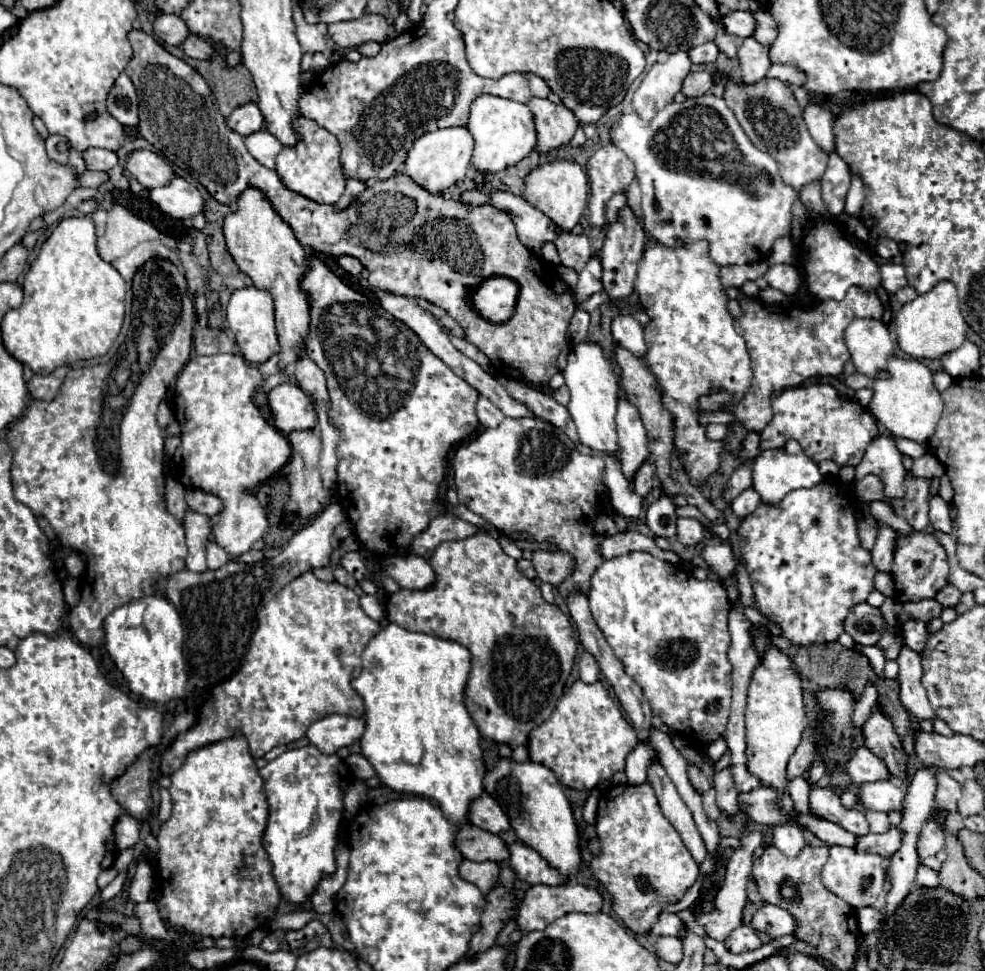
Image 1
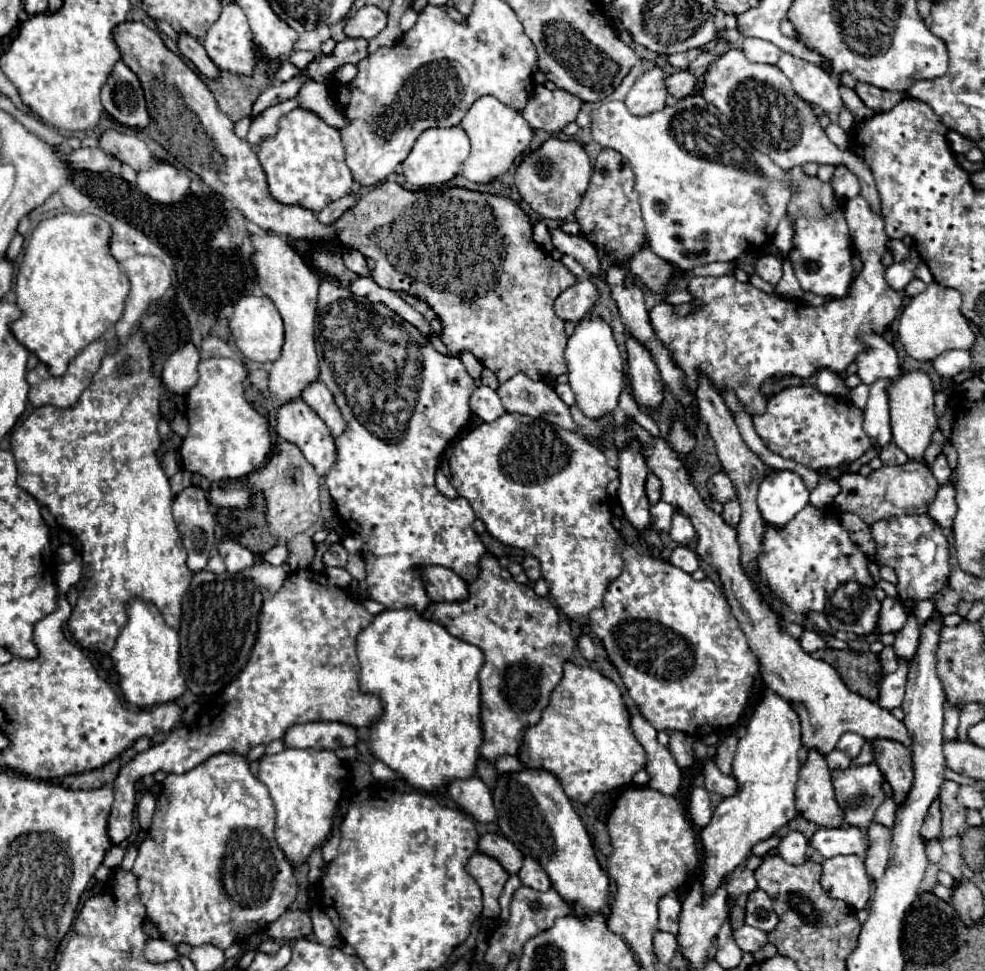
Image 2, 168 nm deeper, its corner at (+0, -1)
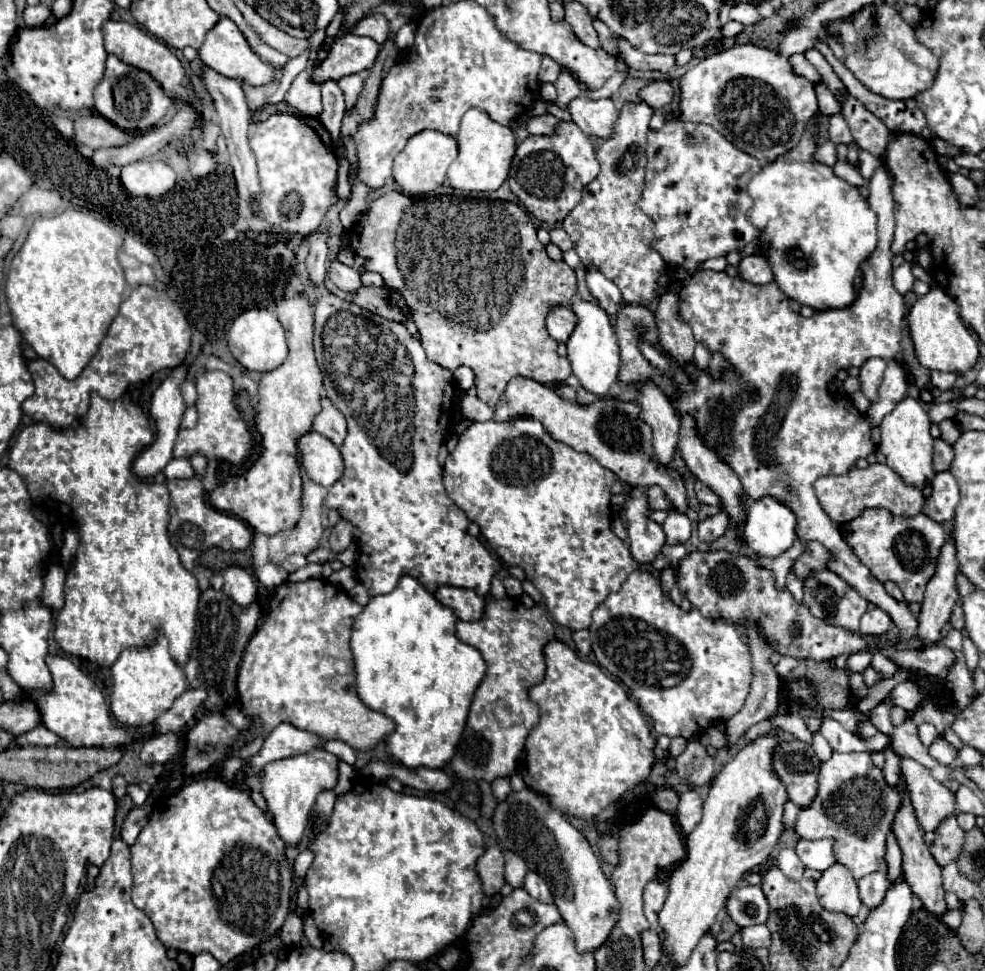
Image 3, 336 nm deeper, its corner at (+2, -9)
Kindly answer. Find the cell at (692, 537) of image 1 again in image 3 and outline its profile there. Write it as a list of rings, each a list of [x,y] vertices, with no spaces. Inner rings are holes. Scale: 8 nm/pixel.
[[[677,509],[669,511],[669,517],[665,519],[665,523],[661,527],[663,527],[663,533],[665,533],[669,545],[685,543],[691,535],[691,521],[687,519],[685,513],[679,513]]]

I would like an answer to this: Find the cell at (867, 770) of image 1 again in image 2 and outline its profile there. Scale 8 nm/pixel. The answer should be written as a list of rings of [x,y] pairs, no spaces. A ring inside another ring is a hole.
[[[845,733],[845,735],[839,739],[837,749],[843,751],[843,753],[847,753],[851,759],[855,759],[855,757],[859,755],[863,743],[865,743],[865,739],[863,739],[861,735],[857,735],[857,733]]]

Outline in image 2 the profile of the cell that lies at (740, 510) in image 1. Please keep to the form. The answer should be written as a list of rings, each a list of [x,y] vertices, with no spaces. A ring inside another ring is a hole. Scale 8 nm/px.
[[[731,499],[723,505],[723,519],[729,525],[737,525],[741,521],[741,505],[739,505],[737,499]]]

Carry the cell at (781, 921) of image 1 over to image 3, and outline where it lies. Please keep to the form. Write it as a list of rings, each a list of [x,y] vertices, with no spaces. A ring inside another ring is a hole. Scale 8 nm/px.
[[[745,885],[733,891],[727,899],[727,913],[741,929],[765,923],[769,915],[769,903],[763,889],[755,885]]]

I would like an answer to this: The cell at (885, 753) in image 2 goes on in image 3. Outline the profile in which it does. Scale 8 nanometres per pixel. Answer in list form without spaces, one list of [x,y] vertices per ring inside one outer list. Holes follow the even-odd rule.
[[[903,791],[903,805],[901,805],[901,809],[895,817],[895,823],[893,823],[893,833],[897,837],[901,851],[903,851],[903,875],[905,875],[907,885],[911,887],[913,895],[921,899],[925,911],[933,917],[943,917],[947,913],[947,903],[945,903],[945,891],[941,885],[941,867],[931,857],[931,851],[929,851],[927,843],[923,841],[923,833],[917,823],[915,811],[909,803],[911,803],[909,795],[907,795],[907,791]]]

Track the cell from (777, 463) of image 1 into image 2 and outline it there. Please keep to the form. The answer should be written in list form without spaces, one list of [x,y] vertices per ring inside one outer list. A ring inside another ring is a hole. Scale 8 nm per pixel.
[[[773,471],[759,485],[757,505],[771,527],[785,527],[809,503],[809,489],[799,473]]]

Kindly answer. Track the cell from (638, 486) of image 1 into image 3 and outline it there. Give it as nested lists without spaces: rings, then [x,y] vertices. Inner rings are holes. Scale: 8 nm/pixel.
[[[649,487],[647,489],[647,501],[651,509],[671,509],[671,503],[661,487]]]

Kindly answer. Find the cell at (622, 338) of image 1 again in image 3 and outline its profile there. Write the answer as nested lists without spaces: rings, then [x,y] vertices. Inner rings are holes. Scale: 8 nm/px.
[[[645,381],[643,389],[637,395],[637,403],[643,407],[643,421],[653,429],[653,447],[655,455],[663,465],[673,461],[673,455],[679,445],[679,417],[669,403],[669,399],[655,387],[655,383]]]

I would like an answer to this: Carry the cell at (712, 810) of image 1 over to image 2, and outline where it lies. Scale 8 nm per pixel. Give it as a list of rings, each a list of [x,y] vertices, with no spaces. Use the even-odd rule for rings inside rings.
[[[695,787],[695,789],[689,793],[687,811],[689,811],[689,815],[691,815],[691,821],[693,821],[697,827],[703,829],[703,827],[709,825],[711,815],[713,815],[713,809],[711,809],[709,791],[705,791],[705,787]]]

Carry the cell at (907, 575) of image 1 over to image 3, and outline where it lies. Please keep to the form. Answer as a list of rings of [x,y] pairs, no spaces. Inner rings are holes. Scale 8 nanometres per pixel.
[[[883,507],[865,509],[855,519],[841,523],[843,541],[853,549],[859,561],[871,571],[877,581],[893,581],[905,595],[907,603],[921,603],[927,581],[935,573],[935,563],[941,545],[945,543],[945,529],[925,513],[913,517],[899,517]]]

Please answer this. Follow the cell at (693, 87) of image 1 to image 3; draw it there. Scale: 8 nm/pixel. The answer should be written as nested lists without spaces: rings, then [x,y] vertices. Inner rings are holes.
[[[653,81],[653,83],[647,83],[643,89],[639,89],[637,95],[649,107],[661,109],[663,105],[667,105],[673,99],[675,93],[673,93],[673,87],[669,81]]]

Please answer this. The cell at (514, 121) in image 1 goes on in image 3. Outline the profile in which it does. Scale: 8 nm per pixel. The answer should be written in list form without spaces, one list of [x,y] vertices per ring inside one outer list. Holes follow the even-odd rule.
[[[469,109],[461,119],[457,145],[459,145],[459,155],[447,171],[449,185],[455,191],[466,191],[466,194],[495,191],[503,185],[503,181],[509,175],[511,159],[513,159],[515,147],[517,147],[515,135],[509,127],[503,127],[503,125],[495,123],[493,119],[487,119],[487,113],[483,113],[483,111]]]

